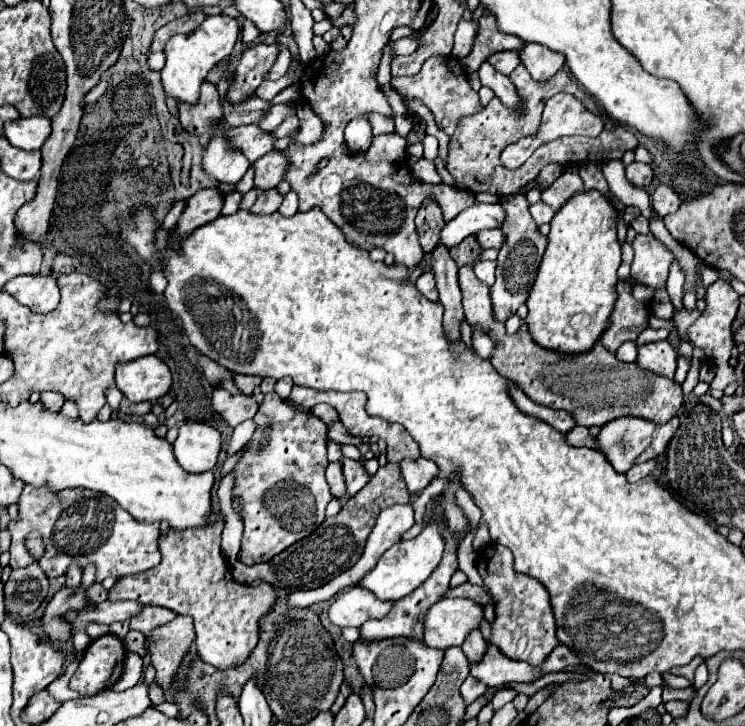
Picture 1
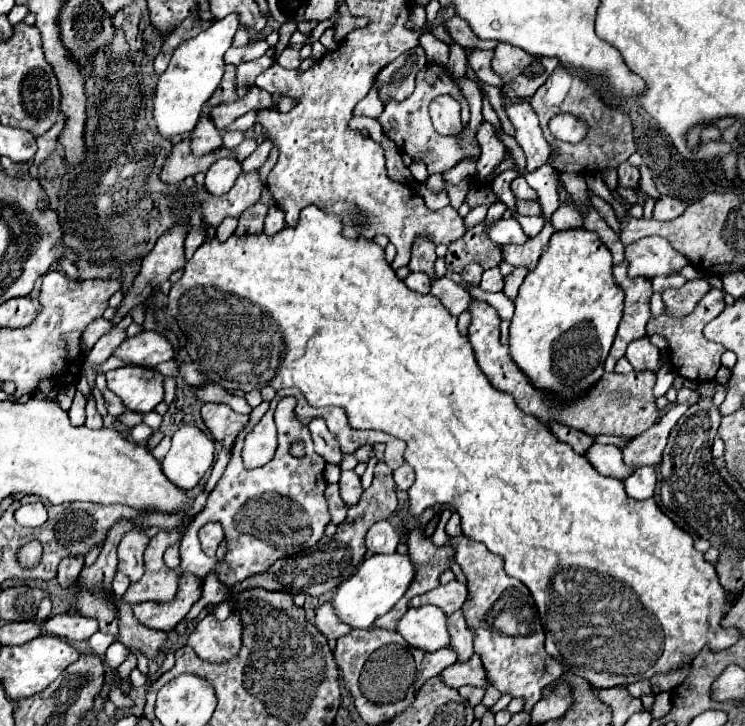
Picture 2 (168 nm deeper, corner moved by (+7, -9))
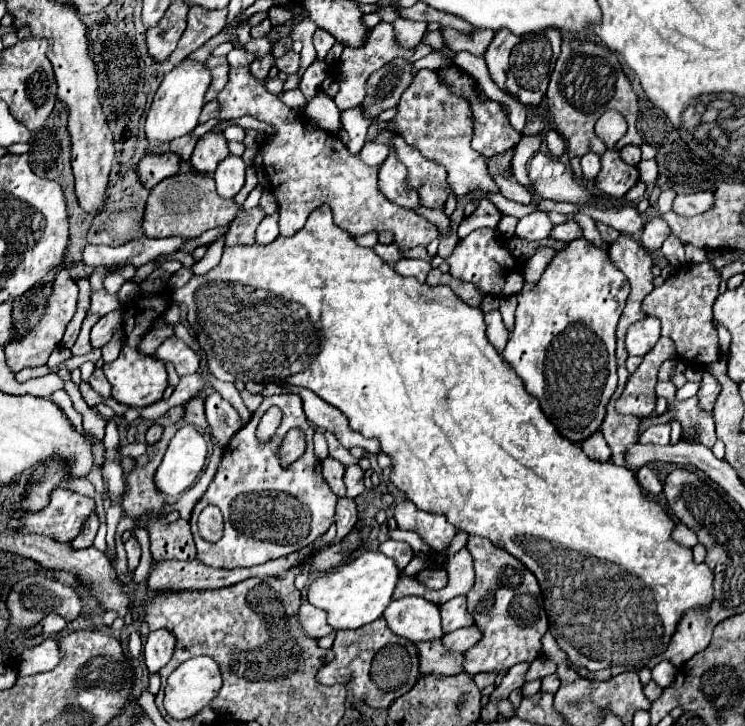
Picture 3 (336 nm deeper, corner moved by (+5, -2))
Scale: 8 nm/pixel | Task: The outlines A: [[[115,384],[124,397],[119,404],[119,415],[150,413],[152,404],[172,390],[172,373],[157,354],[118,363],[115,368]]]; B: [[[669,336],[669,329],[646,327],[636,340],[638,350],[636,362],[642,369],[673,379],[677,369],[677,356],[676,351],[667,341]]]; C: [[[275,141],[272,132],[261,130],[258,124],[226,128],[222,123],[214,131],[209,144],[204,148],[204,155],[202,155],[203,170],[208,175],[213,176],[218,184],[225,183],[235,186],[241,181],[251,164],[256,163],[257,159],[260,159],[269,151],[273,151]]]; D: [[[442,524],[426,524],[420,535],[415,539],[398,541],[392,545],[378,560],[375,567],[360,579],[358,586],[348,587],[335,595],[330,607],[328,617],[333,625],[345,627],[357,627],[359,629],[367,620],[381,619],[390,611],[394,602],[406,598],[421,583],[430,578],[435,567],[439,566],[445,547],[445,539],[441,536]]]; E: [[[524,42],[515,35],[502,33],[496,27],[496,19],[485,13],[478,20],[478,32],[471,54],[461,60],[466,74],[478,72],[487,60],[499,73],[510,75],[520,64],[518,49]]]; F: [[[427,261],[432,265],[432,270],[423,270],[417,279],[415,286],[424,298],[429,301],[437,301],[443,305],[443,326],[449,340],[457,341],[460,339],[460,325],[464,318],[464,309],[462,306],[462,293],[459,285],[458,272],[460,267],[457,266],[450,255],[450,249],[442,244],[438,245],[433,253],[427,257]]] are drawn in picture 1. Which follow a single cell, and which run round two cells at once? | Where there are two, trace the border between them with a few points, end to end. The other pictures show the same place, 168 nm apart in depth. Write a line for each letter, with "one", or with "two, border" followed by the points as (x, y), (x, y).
A: two, border (124, 396), (133, 401), (147, 401), (151, 404)
B: two, border (666, 340), (654, 340), (637, 347)
C: two, border (226, 128), (221, 135), (236, 149), (240, 150), (252, 163)
D: two, border (357, 586), (367, 590), (380, 601), (393, 602)
E: two, border (516, 51), (512, 49), (499, 50), (493, 52), (487, 59)
F: two, border (432, 270), (435, 285), (438, 299)

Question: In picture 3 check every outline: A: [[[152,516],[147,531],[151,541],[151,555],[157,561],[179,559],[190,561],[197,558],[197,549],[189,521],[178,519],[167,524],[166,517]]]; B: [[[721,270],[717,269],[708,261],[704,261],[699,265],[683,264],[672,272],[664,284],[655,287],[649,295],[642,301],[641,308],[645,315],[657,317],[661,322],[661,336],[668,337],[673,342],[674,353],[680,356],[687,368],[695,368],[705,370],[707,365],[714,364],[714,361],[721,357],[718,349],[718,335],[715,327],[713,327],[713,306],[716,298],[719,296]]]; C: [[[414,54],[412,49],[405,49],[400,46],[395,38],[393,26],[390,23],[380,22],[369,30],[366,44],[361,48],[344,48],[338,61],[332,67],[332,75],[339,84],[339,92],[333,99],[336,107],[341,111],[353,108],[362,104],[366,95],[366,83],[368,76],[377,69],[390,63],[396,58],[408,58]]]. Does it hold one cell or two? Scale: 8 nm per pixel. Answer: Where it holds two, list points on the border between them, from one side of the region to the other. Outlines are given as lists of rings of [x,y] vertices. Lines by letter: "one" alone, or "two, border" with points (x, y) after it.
A: one
B: one
C: one

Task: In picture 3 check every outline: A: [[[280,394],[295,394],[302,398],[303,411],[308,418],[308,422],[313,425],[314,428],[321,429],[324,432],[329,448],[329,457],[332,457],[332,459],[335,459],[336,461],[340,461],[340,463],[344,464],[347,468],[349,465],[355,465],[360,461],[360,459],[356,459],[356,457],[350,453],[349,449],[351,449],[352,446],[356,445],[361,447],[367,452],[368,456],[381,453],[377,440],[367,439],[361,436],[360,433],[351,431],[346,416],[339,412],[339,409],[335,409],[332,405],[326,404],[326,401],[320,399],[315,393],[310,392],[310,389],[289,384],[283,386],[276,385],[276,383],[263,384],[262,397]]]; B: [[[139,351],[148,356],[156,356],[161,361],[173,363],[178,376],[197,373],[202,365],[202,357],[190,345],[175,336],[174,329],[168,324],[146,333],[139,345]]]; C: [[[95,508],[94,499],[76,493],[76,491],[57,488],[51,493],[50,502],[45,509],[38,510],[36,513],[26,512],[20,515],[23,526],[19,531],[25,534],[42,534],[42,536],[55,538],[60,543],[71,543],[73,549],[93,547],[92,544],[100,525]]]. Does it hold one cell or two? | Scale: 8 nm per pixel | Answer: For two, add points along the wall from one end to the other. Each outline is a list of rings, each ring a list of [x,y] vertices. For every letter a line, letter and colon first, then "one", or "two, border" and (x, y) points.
A: two, border (324, 432), (326, 430), (331, 432), (348, 449)
B: two, border (174, 336), (166, 338), (157, 347), (156, 355)
C: two, border (94, 509), (83, 521), (80, 530), (71, 542)

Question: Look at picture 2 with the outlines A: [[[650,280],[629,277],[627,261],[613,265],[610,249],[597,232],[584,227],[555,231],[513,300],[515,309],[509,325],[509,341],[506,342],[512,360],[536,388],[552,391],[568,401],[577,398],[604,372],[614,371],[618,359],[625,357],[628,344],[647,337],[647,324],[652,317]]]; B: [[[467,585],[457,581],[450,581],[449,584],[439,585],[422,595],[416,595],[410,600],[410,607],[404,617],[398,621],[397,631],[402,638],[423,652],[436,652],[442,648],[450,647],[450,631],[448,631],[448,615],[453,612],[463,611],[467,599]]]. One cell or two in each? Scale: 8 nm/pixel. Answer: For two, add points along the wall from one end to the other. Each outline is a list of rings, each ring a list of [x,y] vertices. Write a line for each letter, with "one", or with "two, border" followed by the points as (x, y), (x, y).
A: two, border (613, 265), (613, 279), (624, 296), (621, 319), (602, 365), (605, 371)
B: two, border (410, 606), (417, 607), (424, 604), (433, 604), (447, 615)

